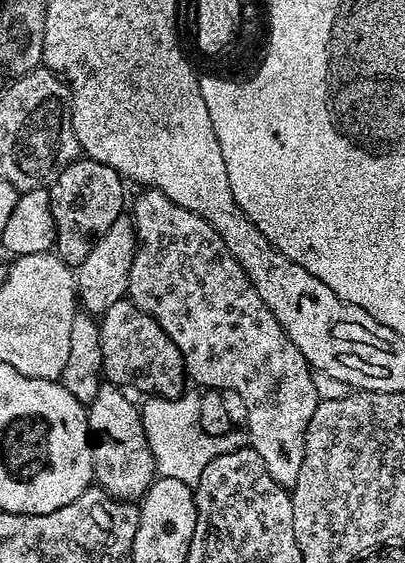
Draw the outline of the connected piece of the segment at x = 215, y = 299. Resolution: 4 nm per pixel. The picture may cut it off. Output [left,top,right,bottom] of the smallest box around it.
[127,188,321,486]

